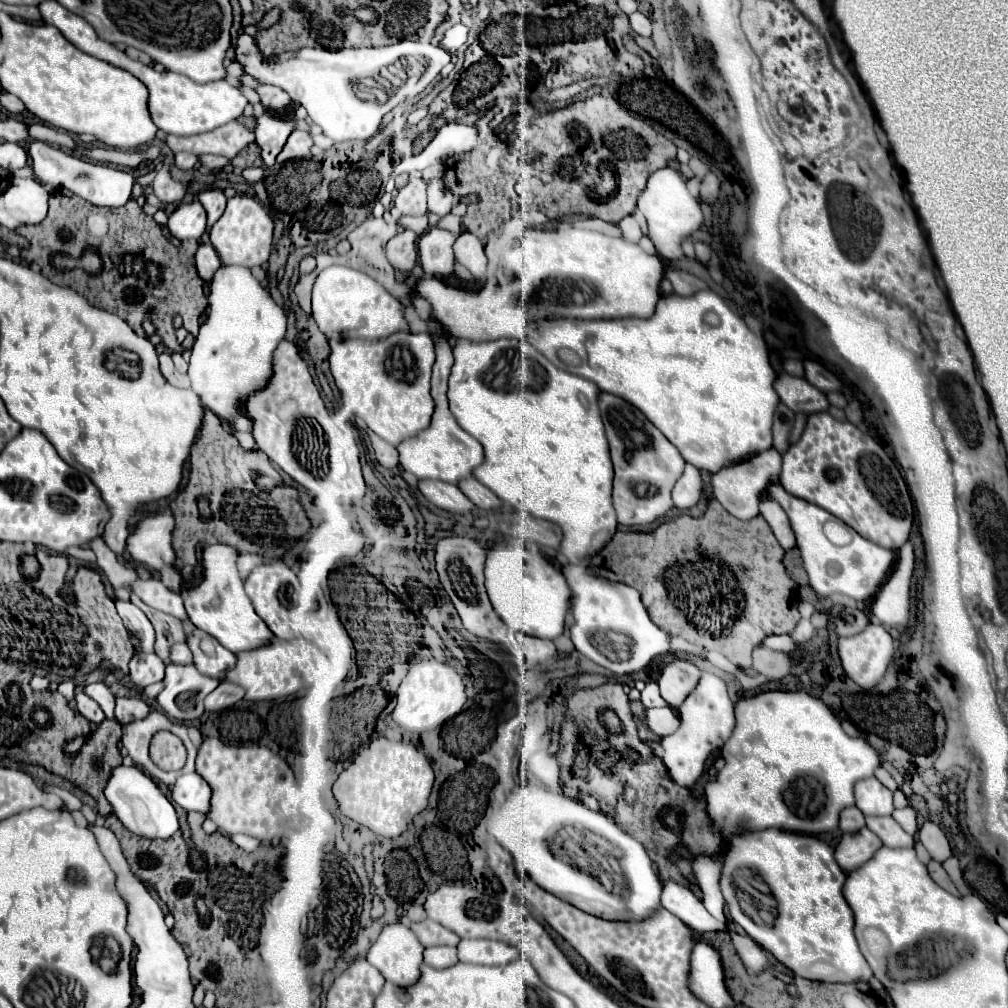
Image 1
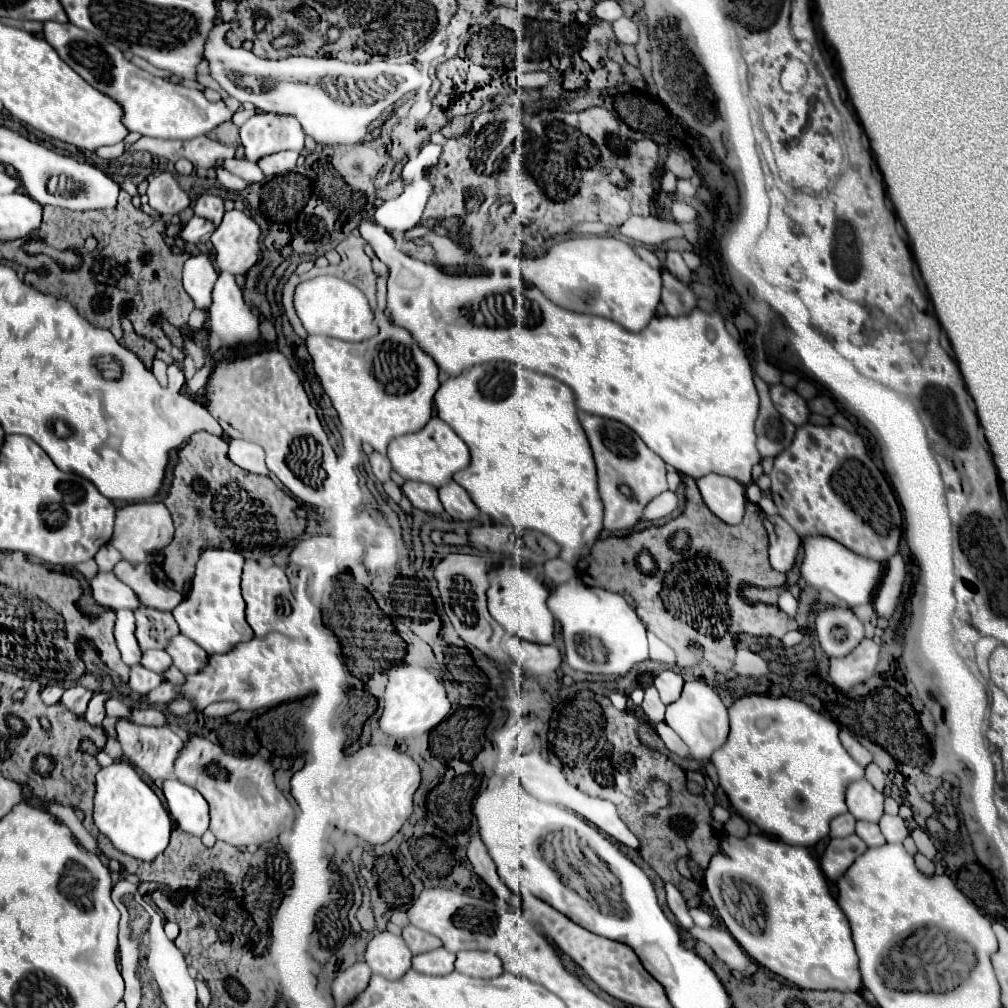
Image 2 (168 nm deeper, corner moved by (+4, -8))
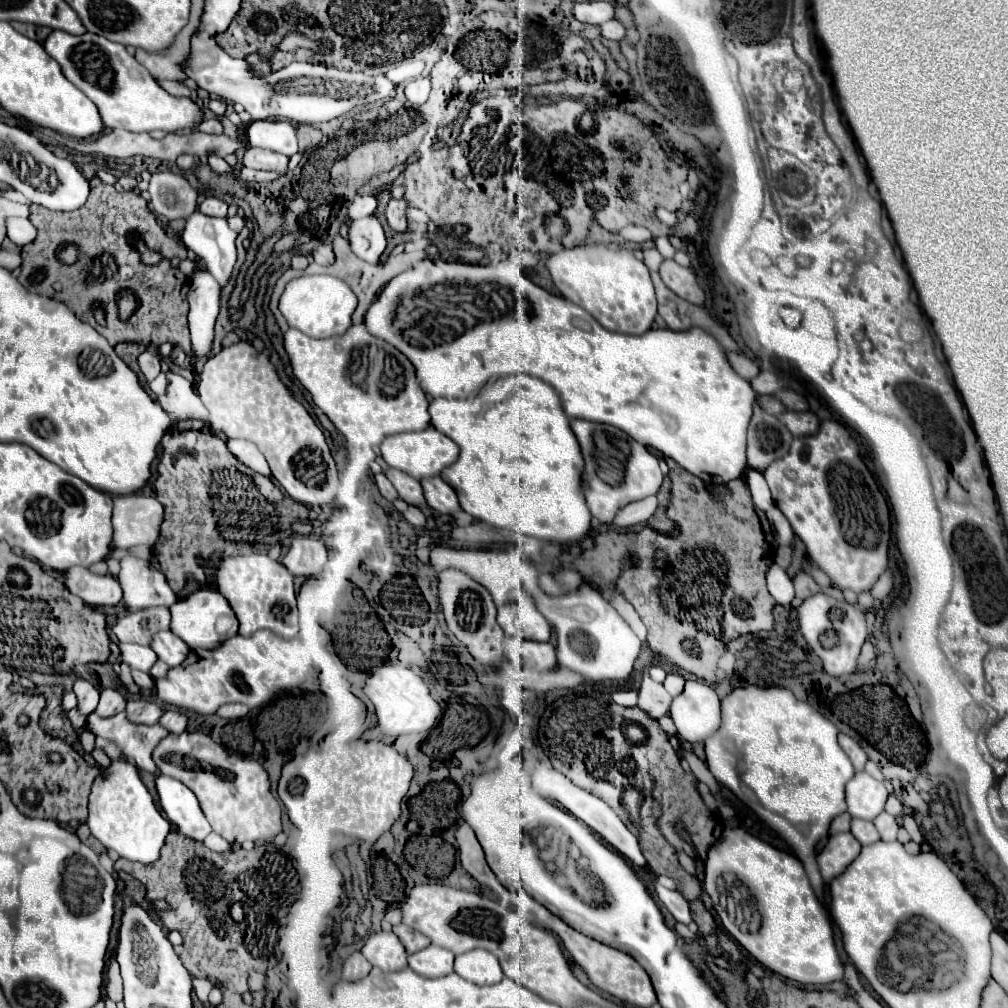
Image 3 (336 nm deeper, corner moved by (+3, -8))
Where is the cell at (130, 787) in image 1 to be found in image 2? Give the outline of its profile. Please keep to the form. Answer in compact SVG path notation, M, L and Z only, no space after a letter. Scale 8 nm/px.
M113 762L97 772L97 792L93 802L93 820L101 834L105 834L111 844L137 860L155 860L169 844L171 816L157 798L157 794L141 780L131 764Z

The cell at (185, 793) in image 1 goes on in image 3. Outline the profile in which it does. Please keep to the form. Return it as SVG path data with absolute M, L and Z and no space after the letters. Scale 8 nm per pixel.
M160 774L156 778L156 788L162 810L182 834L192 840L204 840L212 832L212 826L206 820L198 798L188 786L184 786L176 778Z

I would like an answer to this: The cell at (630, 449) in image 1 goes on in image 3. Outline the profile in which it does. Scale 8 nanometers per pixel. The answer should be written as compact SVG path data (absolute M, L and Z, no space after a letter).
M570 418L570 426L582 446L586 462L582 480L586 502L594 518L598 518L602 524L610 524L622 506L658 494L664 476L660 472L658 458L648 452L646 446L638 444L634 438L614 426L596 424L580 418Z

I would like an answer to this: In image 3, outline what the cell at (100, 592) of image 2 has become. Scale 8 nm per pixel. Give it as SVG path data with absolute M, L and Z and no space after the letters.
M70 568L66 588L90 606L116 606L122 602L122 588L112 574L92 574L88 568Z

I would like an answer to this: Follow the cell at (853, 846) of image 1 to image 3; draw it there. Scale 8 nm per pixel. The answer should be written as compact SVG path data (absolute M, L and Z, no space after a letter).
M850 832L830 836L824 850L818 854L818 866L824 882L830 884L836 876L840 876L846 866L860 854L860 850L862 844Z

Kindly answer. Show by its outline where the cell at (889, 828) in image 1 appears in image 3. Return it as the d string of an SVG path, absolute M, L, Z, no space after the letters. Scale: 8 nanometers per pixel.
M854 818L852 820L852 834L860 840L862 846L868 846L868 844L874 844L880 840L880 834L876 830L876 826L868 820L860 820L860 818Z

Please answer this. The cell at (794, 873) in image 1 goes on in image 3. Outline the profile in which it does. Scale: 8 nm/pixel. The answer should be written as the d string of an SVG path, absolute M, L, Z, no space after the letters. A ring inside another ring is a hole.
M742 828L726 830L722 840L708 850L704 890L714 900L714 908L724 928L768 970L800 984L832 984L844 978L844 962L840 960L834 944L830 916L816 896L802 862L794 854L774 848ZM718 872L734 874L750 888L760 914L758 930L742 932L730 918L724 918L726 910L720 908L718 902Z

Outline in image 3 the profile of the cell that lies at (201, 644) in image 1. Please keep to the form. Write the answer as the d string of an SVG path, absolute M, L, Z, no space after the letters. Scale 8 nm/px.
M158 632L158 634L154 634L154 640L152 640L150 648L158 654L158 658L162 662L166 662L172 668L182 664L182 660L186 660L186 656L190 652L188 644L182 638L178 638L174 632Z

